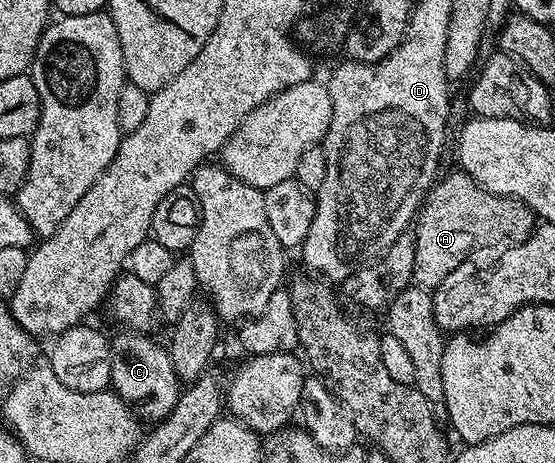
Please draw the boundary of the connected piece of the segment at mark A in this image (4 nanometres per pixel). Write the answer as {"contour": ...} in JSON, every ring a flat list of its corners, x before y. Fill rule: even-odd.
{"contour":[[455,172,441,177,424,196,414,218,414,264,412,276,415,285,435,288,444,278,457,273,456,269,475,250,487,246,505,248,526,241,538,226,538,219,525,202,491,194,477,186,469,174]]}

